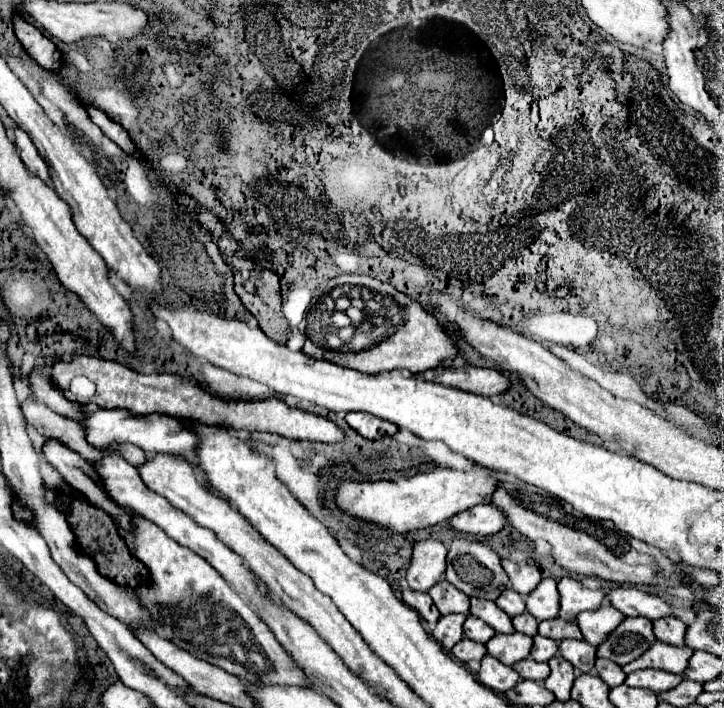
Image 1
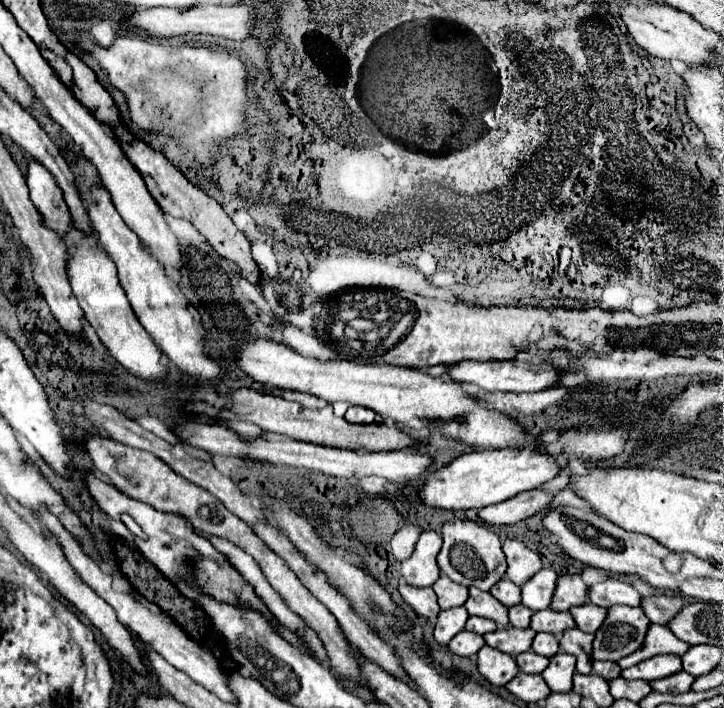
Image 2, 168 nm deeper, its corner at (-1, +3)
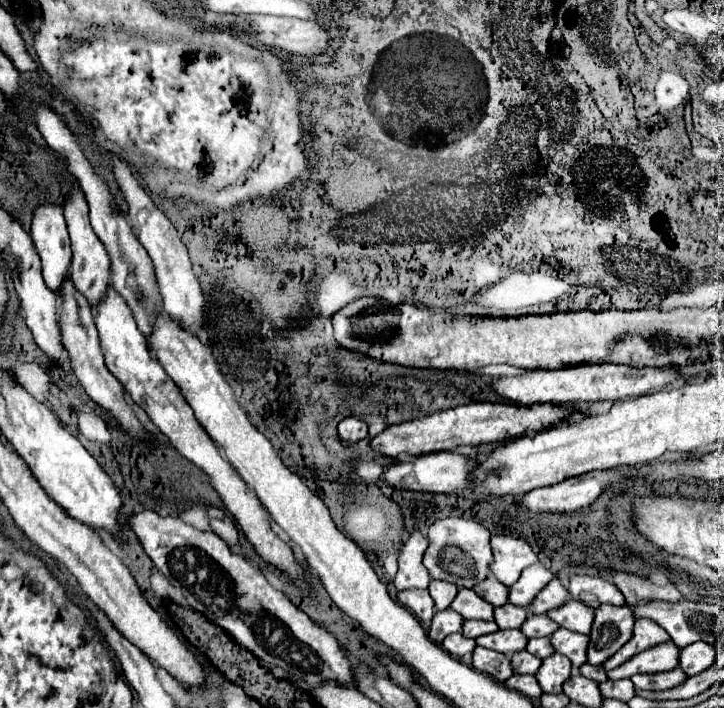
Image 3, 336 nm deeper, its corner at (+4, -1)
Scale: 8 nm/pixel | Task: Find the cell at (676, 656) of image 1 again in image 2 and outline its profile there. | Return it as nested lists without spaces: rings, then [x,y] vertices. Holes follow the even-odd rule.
[[[651,625],[649,627],[649,633],[641,645],[641,649],[629,657],[623,657],[619,661],[621,669],[627,669],[627,667],[633,667],[645,659],[651,659],[651,657],[657,657],[657,655],[677,655],[677,657],[683,657],[687,653],[691,645],[677,639],[667,627],[661,627],[661,625]]]

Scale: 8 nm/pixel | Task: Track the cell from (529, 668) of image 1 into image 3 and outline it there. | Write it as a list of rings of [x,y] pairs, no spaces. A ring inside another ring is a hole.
[[[516,651],[516,653],[512,655],[512,661],[510,661],[510,663],[512,663],[514,673],[520,673],[520,675],[530,673],[530,675],[534,675],[534,673],[538,671],[538,667],[542,665],[542,659],[530,655],[528,651]]]

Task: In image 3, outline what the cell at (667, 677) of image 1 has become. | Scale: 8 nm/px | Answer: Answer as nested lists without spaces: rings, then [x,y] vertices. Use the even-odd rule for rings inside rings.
[[[666,641],[660,645],[654,645],[646,649],[644,653],[638,653],[636,657],[630,657],[624,661],[624,665],[608,671],[608,679],[618,681],[632,677],[636,673],[658,673],[658,671],[672,671],[678,667],[678,653],[680,649],[672,645],[674,641]]]

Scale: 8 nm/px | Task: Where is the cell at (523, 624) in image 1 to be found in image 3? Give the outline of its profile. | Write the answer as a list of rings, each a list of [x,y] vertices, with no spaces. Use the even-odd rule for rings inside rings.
[[[512,603],[494,609],[494,621],[500,629],[518,629],[526,621],[526,617],[528,617],[526,609]]]

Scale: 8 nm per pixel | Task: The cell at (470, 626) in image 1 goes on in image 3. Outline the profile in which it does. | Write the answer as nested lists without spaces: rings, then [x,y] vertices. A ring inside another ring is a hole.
[[[464,621],[462,625],[462,635],[470,639],[476,639],[480,635],[494,633],[494,631],[498,631],[498,625],[494,621]]]

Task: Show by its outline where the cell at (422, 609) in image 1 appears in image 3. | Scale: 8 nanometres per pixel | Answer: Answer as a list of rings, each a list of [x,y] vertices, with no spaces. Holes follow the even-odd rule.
[[[424,589],[424,591],[400,591],[398,593],[398,601],[410,611],[416,615],[416,619],[424,625],[430,623],[432,615],[434,615],[434,601],[430,597],[430,593]]]

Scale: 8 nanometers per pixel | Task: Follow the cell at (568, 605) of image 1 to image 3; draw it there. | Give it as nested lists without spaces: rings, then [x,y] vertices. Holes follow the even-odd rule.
[[[554,577],[554,579],[534,597],[534,601],[526,607],[526,611],[528,611],[528,613],[546,613],[546,611],[550,611],[550,609],[554,609],[554,607],[560,607],[560,605],[566,601],[566,597],[568,597],[566,587],[560,583],[560,579]]]

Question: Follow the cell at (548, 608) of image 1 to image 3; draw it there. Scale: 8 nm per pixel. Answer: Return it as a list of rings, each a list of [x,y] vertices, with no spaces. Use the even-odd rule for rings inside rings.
[[[540,563],[526,567],[522,571],[522,577],[508,589],[508,603],[528,607],[528,603],[532,603],[536,593],[540,593],[552,579],[554,575]]]

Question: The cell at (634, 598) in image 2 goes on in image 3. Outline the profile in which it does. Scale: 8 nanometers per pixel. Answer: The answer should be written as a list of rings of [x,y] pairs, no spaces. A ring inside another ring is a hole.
[[[572,575],[568,583],[568,593],[572,599],[582,601],[590,607],[598,607],[602,603],[612,605],[624,605],[624,595],[616,585],[602,577],[590,577],[590,575]]]

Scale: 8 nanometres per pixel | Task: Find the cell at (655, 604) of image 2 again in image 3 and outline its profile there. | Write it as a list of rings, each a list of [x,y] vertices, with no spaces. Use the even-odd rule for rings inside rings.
[[[612,571],[606,573],[606,577],[622,591],[626,601],[634,605],[640,599],[660,599],[660,601],[680,601],[680,591],[674,583],[668,585],[656,585],[646,575],[636,575],[628,571]]]

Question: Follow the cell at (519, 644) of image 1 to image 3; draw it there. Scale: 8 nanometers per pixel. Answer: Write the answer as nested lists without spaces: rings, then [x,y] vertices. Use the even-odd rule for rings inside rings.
[[[508,629],[508,631],[496,631],[496,633],[490,633],[490,635],[480,635],[476,639],[476,643],[480,647],[486,647],[486,649],[494,649],[498,653],[504,653],[504,655],[512,655],[516,651],[522,651],[526,649],[526,637],[520,629]]]

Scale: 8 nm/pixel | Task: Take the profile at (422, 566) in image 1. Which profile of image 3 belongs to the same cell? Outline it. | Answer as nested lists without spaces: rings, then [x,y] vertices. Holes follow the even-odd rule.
[[[414,531],[410,539],[404,543],[398,555],[398,573],[394,577],[394,585],[398,591],[404,589],[426,589],[430,583],[430,575],[422,565],[422,555],[428,547],[428,539]]]

